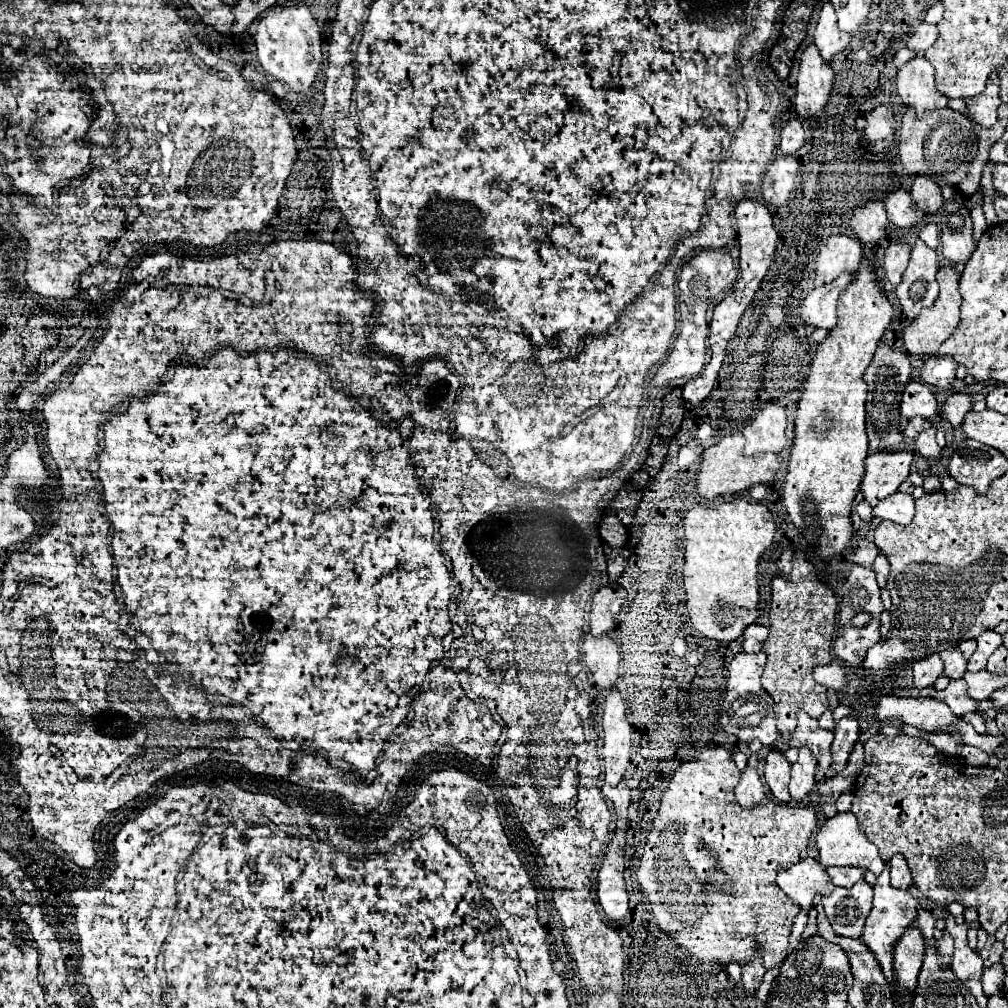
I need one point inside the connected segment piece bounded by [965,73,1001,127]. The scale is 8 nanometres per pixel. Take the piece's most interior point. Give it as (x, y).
(982, 108)

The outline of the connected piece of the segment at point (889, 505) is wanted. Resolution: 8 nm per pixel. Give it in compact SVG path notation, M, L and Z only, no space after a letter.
M895 493L873 507L873 515L879 519L889 519L893 523L909 525L915 515L915 499L907 493Z

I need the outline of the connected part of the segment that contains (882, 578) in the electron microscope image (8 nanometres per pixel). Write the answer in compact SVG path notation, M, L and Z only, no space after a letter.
M879 555L879 557L875 557L873 571L875 571L877 583L879 583L881 587L885 587L885 585L887 585L887 577L889 577L889 561L885 559L885 555Z

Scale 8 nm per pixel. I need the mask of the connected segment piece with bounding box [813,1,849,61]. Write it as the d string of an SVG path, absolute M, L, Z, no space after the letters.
M829 1L821 9L813 37L815 37L815 45L821 51L821 57L825 61L831 61L833 55L845 51L849 45L849 37L845 35L845 31L839 31L839 27L835 23L835 11Z

